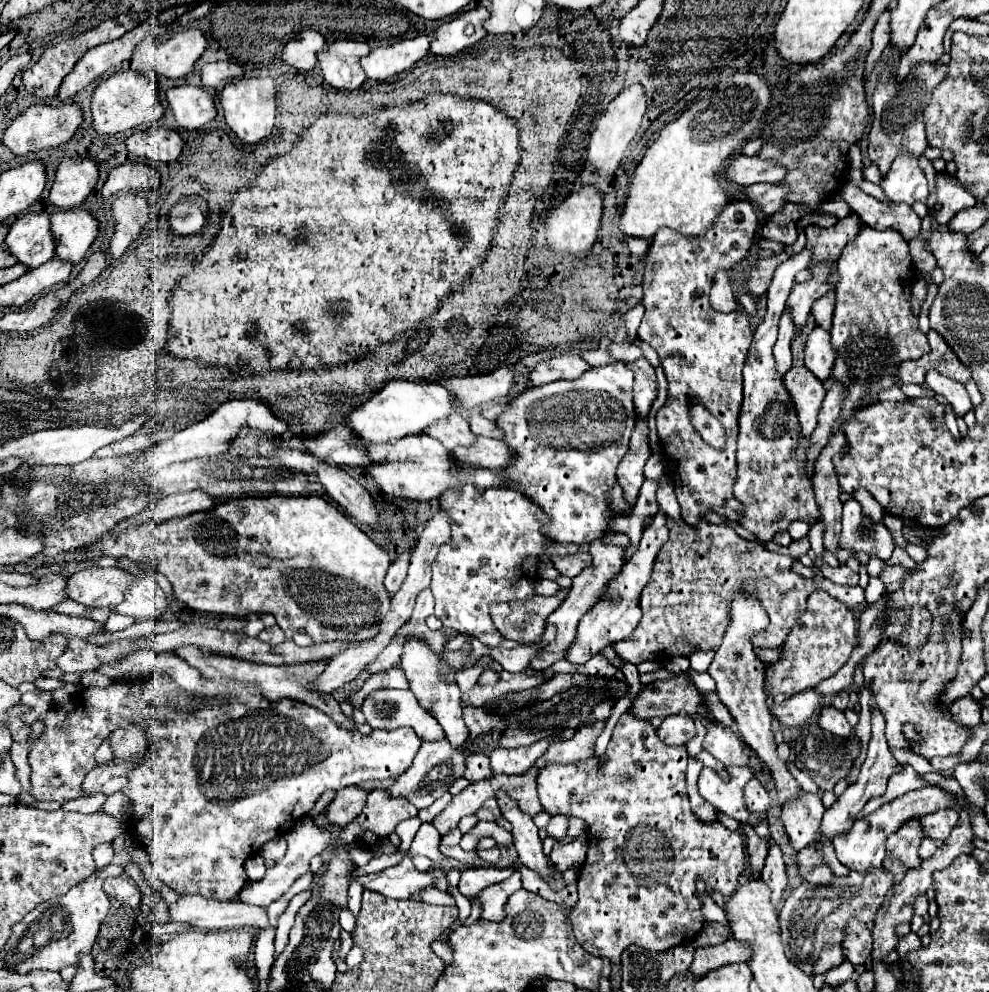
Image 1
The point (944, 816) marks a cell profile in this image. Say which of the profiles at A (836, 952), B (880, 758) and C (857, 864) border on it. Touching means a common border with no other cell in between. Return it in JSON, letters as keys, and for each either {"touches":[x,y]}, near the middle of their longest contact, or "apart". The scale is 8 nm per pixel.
{"A":"apart","B":"apart","C":{"touches":[935,810]}}

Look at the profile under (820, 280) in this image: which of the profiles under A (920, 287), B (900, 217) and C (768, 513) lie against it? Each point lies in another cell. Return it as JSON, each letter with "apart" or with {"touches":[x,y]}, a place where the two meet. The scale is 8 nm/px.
{"A":"apart","B":"apart","C":{"touches":[788,296]}}

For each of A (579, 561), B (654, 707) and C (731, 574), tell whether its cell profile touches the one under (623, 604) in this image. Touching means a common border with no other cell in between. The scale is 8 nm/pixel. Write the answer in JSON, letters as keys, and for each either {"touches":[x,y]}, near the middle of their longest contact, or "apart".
{"A":"apart","B":"apart","C":{"touches":[644,585]}}

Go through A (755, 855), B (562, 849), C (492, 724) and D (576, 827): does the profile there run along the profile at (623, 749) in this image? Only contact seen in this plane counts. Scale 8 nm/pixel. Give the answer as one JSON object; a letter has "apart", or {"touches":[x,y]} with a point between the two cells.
{"A":{"touches":[745,846]},"B":{"touches":[586,853]},"C":"apart","D":{"touches":[584,821]}}

